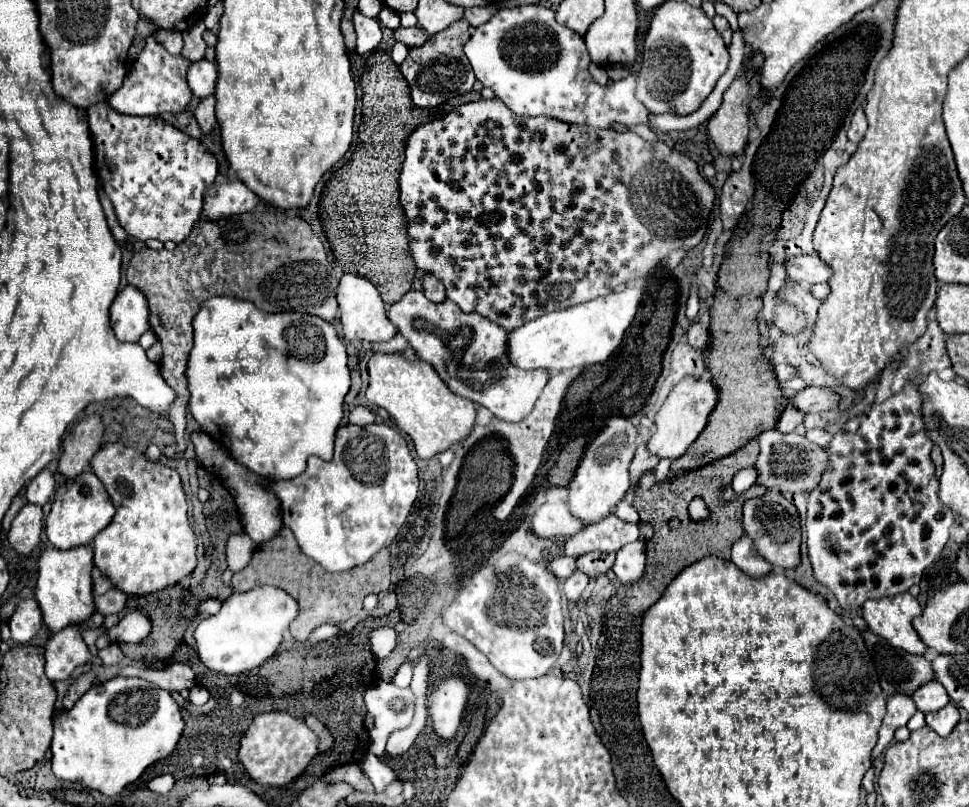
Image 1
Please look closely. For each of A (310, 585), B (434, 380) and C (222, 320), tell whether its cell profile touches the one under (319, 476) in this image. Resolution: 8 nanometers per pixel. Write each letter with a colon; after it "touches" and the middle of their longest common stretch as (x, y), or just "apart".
A: touches (320, 564)
B: touches (404, 436)
C: touches (308, 459)

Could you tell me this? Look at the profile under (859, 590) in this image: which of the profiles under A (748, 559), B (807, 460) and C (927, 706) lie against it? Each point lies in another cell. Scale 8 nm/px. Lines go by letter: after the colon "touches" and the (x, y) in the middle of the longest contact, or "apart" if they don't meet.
A: apart
B: touches (824, 470)
C: apart

